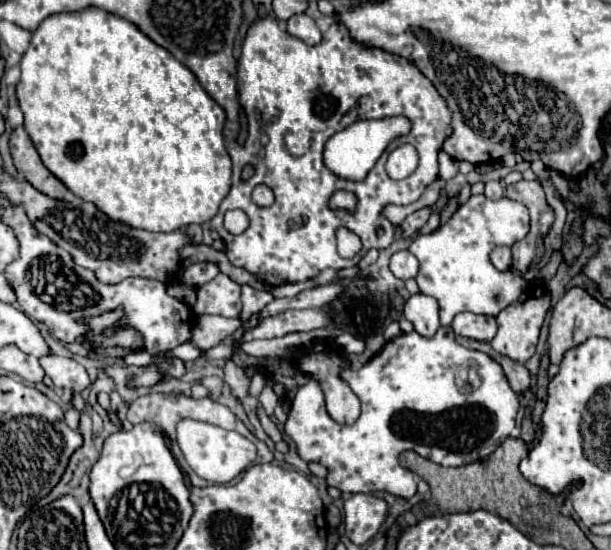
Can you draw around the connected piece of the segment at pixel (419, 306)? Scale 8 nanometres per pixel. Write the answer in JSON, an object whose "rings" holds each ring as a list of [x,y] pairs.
{"rings":[[[416,293],[406,301],[404,307],[404,317],[414,325],[414,329],[422,337],[432,337],[440,323],[438,323],[438,303],[434,297]]]}

